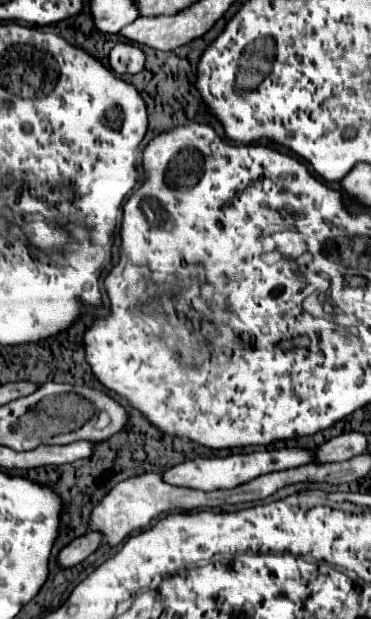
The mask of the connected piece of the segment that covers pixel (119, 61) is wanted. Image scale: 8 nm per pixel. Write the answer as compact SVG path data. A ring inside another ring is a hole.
M125 41L125 43L117 43L111 53L109 53L109 65L111 65L111 71L117 73L117 75L135 75L139 71L143 71L143 65L145 65L145 55L143 51Z

